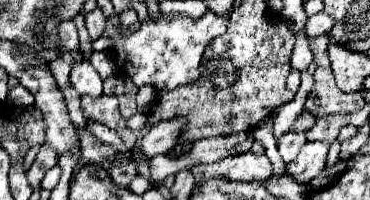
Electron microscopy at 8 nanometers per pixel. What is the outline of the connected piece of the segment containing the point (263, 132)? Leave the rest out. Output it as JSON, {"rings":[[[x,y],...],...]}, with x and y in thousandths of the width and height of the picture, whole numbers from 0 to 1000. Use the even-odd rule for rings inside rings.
{"rings":[[[722,585],[697,615],[684,655],[692,705],[711,720],[716,775],[735,815],[738,855],[732,890],[754,890],[770,865],[770,820],[759,795],[738,665],[738,585]]]}

